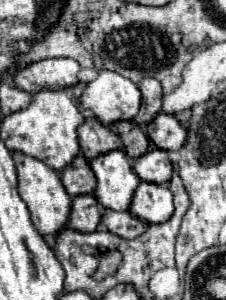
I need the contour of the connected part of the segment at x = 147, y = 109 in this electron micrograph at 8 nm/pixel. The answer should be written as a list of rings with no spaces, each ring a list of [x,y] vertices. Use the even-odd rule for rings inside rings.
[[[144,78],[138,84],[138,90],[142,92],[142,106],[138,110],[138,114],[134,116],[134,124],[138,124],[140,128],[144,128],[158,112],[162,106],[162,88],[160,82],[154,78]]]

